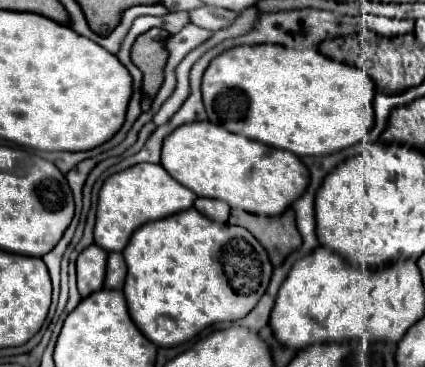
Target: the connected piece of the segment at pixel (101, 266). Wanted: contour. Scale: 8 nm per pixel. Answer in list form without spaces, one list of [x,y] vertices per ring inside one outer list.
[[[95,244],[87,246],[77,256],[77,288],[83,298],[103,288],[105,264],[107,264],[107,252],[103,248],[97,248]]]

